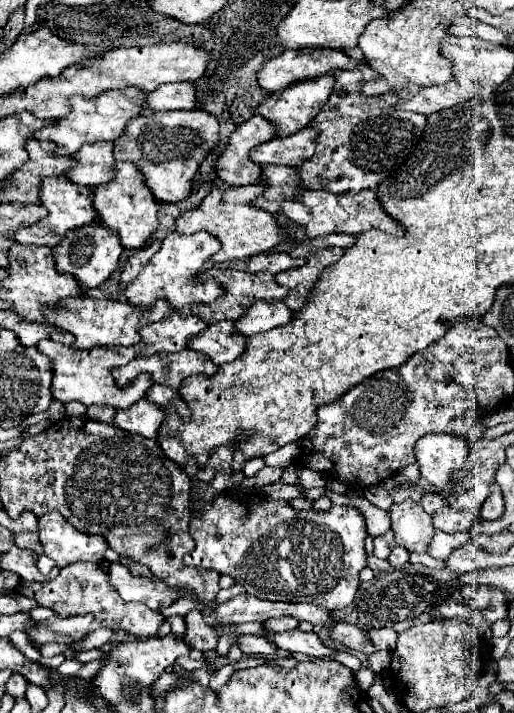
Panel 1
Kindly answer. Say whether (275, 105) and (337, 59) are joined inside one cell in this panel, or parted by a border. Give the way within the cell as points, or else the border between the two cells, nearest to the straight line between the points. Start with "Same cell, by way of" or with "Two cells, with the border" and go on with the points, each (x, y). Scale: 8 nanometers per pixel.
Two cells, with the border (268, 94), (273, 93), (273, 91), (282, 91), (285, 87), (297, 83), (297, 81), (314, 79), (327, 73), (332, 74)

